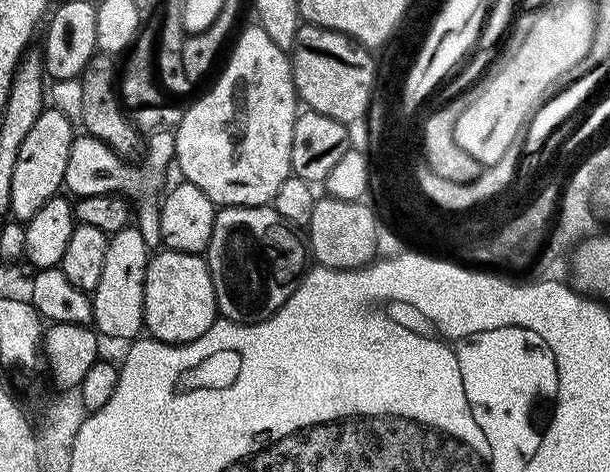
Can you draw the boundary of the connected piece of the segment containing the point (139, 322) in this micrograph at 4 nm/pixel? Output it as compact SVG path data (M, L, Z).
M129 224L111 235L106 248L106 261L102 268L102 280L98 280L98 288L91 291L92 320L91 325L97 334L108 338L128 338L132 340L144 330L144 281L150 257L150 248L135 225Z

